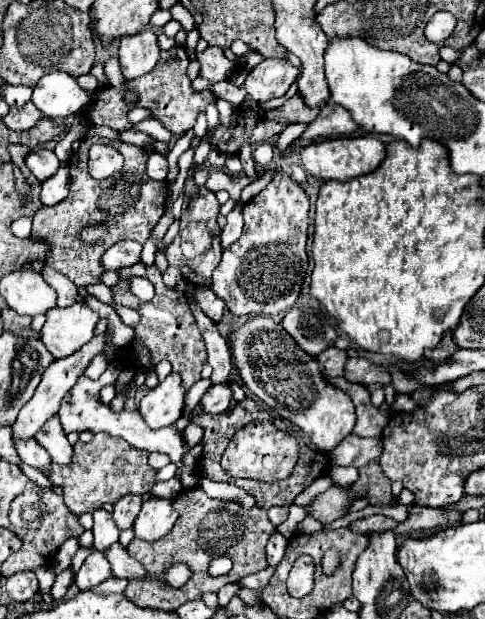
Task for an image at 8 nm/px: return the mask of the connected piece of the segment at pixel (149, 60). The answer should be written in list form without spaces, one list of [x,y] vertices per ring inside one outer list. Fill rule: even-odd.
[[[144,30],[140,34],[120,38],[118,56],[126,80],[134,80],[138,76],[148,74],[160,58],[160,48],[154,30]]]

